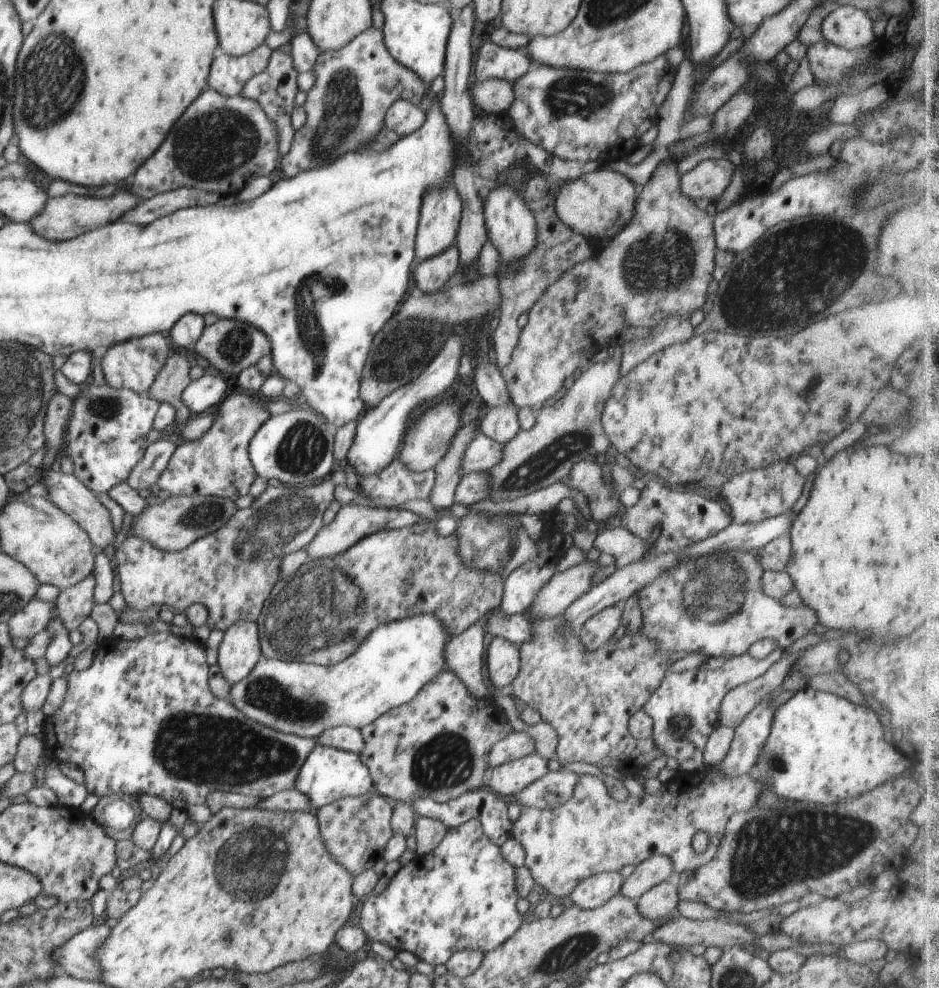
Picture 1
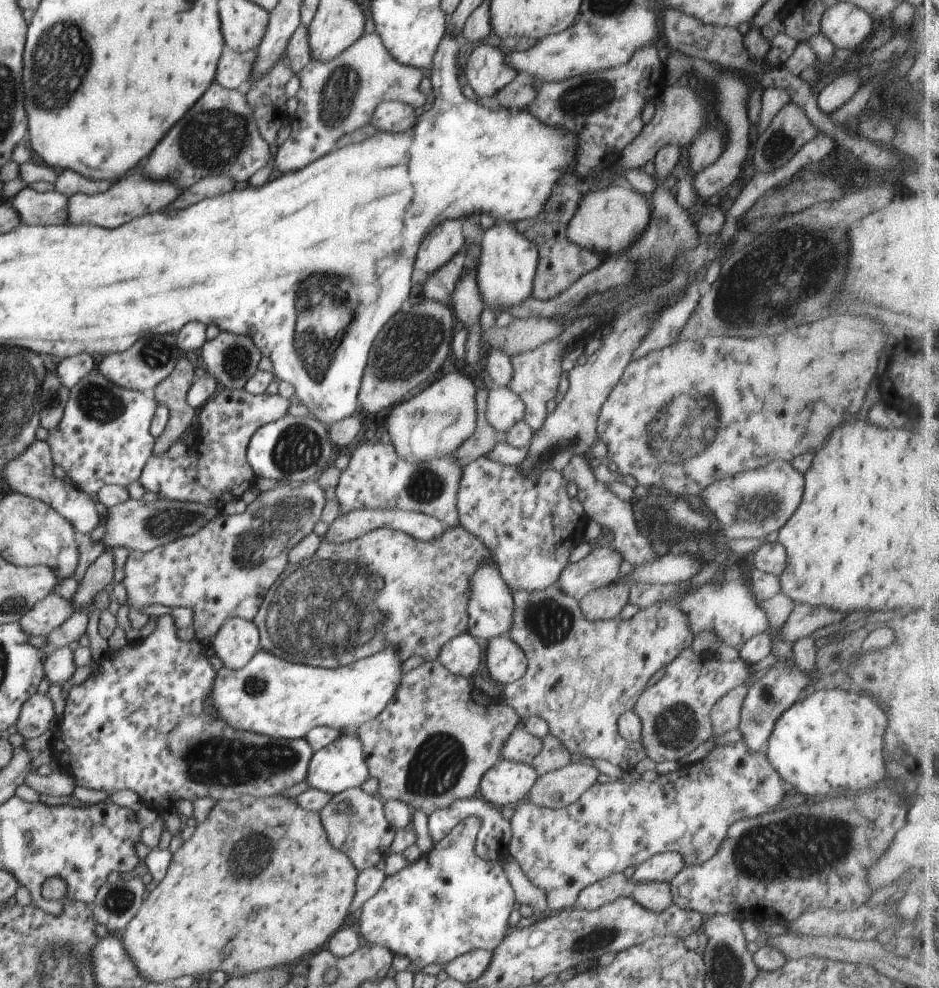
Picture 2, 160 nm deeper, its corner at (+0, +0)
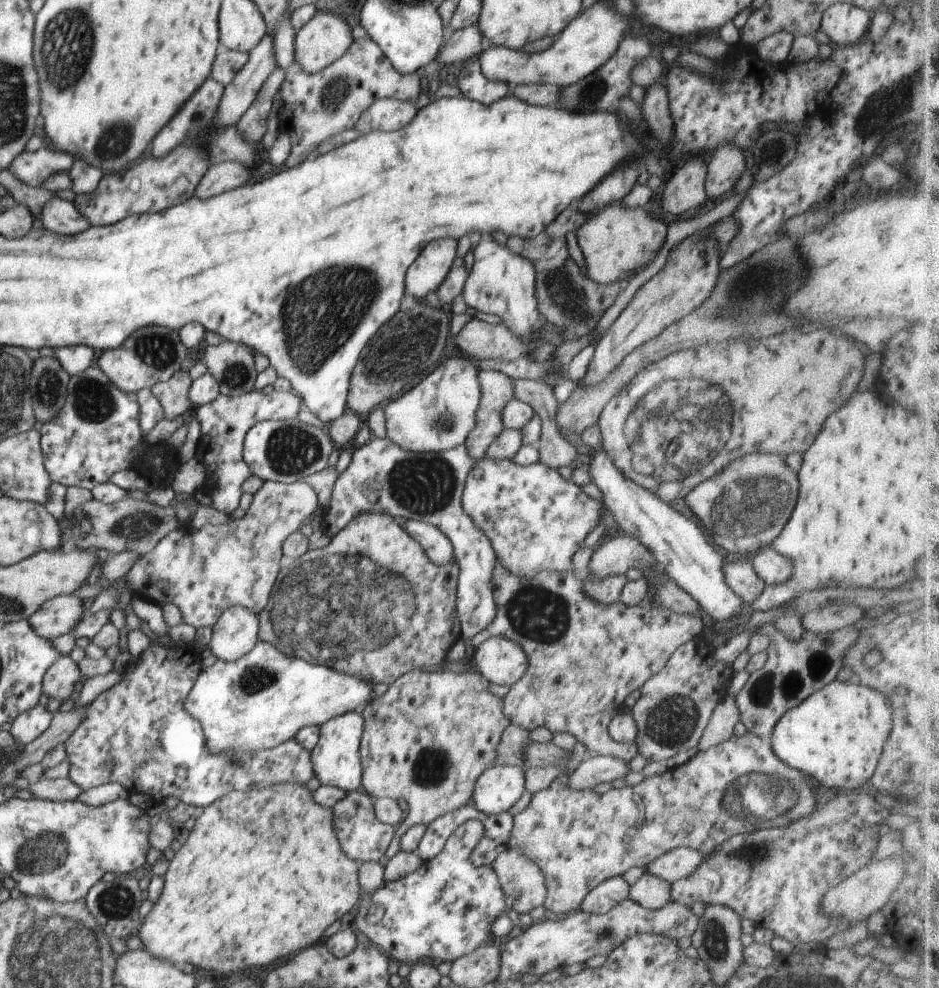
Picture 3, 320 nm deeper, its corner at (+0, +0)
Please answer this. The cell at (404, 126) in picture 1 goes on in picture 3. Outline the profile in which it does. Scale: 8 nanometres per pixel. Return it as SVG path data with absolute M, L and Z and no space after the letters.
M392 97L375 100L357 120L360 135L370 131L394 131L406 126L416 116L414 102Z

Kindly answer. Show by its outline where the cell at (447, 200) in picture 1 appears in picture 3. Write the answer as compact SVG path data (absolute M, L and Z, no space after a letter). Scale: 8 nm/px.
M457 240L430 242L422 254L408 267L405 274L405 292L420 302L430 292L436 292L447 277L456 258Z

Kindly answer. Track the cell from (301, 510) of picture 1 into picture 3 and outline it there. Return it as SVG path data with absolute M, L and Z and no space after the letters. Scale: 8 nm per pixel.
M264 481L253 502L241 519L234 519L230 524L212 525L204 523L202 528L182 526L168 533L158 544L146 554L125 575L126 586L133 594L142 598L150 598L155 602L173 602L182 612L183 622L196 629L200 626L216 624L219 616L234 605L243 606L258 616L266 608L272 587L281 570L292 563L295 558L284 556L281 549L283 540L294 531L300 530L302 522L312 516L318 508L317 492L306 482L281 483L280 481Z

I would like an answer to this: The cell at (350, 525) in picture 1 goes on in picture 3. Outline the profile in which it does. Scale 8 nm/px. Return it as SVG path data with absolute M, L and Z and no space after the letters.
M422 521L401 522L406 532L409 532L422 545L434 564L444 565L455 560L451 540L435 526Z

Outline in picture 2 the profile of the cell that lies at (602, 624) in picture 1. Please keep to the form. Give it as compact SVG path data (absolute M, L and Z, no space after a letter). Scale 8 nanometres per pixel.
M607 585L586 594L578 606L586 620L614 620L629 603L629 588Z

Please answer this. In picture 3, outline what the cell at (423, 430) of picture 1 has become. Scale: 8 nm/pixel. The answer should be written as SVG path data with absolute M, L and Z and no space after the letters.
M452 356L446 362L441 362L441 365L427 374L420 384L407 391L403 390L398 397L384 405L386 437L410 453L440 452L464 445L469 432L475 427L476 413L481 399L479 371L470 360L458 356Z

